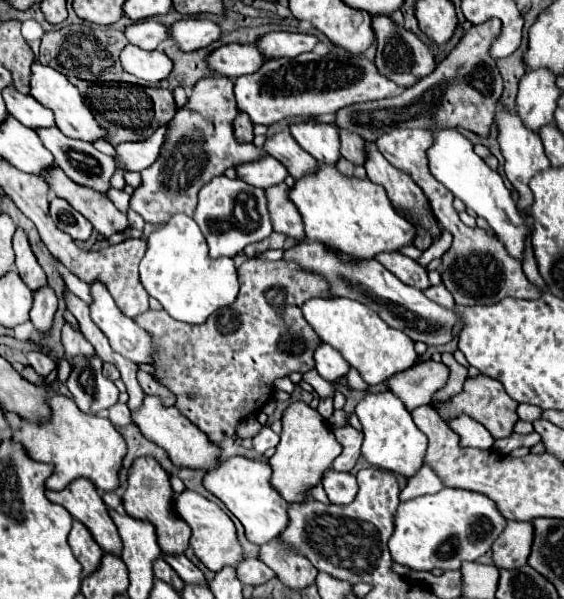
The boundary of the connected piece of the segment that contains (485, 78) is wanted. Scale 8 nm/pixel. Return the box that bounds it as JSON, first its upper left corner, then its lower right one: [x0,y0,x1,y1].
[335,19,503,141]

